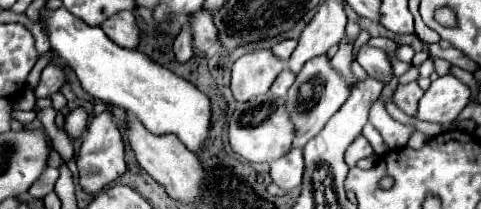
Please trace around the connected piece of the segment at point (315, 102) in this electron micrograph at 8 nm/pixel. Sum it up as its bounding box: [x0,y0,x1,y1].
[286,54,350,148]

